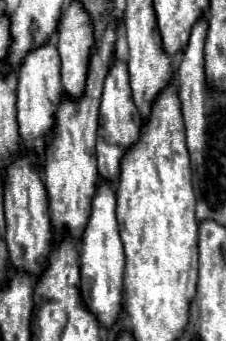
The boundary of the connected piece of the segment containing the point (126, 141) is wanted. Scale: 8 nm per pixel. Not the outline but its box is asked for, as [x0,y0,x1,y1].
[97,55,143,183]

